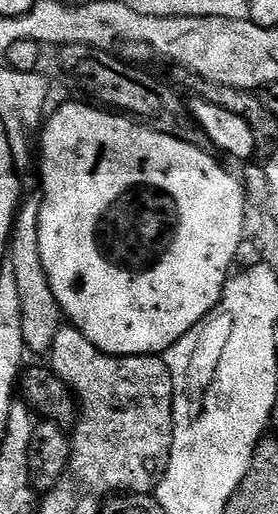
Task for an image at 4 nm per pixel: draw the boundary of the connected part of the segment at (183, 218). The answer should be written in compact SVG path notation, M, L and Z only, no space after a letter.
M74 100L62 106L46 122L42 130L42 194L40 193L40 260L48 276L48 284L56 296L58 306L74 326L103 354L136 356L137 354L165 355L189 330L210 315L228 289L226 273L235 265L236 248L244 240L244 188L213 158L213 153L187 142L181 142L159 130L151 130L125 116L107 112L94 104Z

